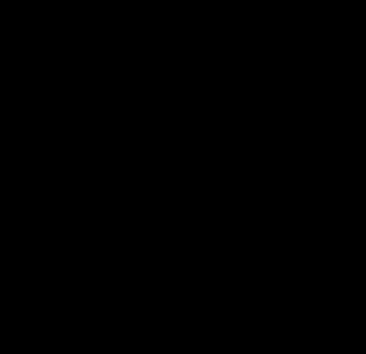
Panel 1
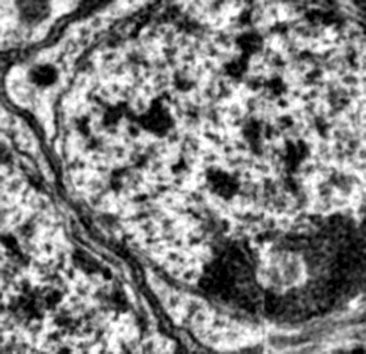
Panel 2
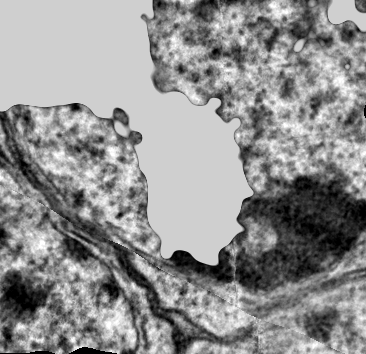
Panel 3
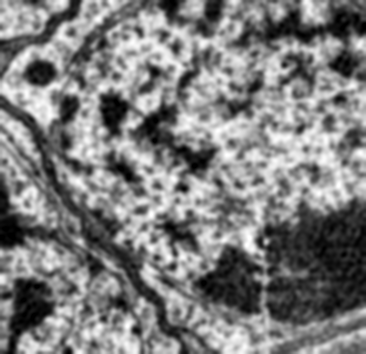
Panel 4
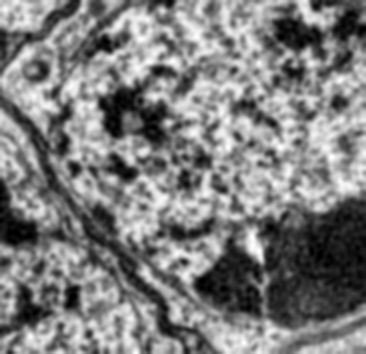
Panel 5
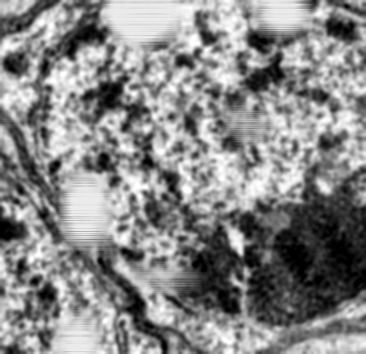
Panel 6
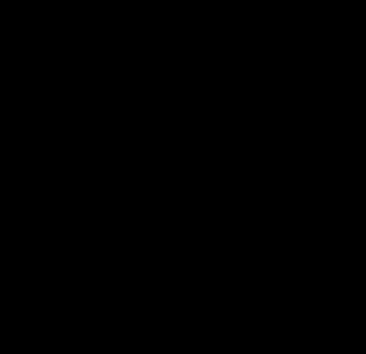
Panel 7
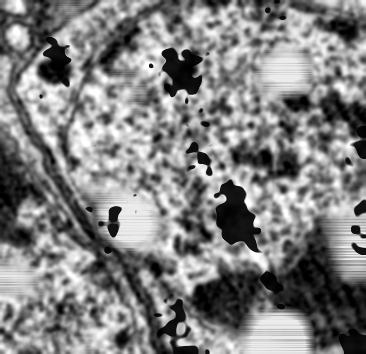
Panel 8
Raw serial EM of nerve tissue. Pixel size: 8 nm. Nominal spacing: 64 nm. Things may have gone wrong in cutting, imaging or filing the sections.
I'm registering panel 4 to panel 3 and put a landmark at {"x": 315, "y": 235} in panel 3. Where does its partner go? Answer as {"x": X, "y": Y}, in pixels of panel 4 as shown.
{"x": 346, "y": 272}

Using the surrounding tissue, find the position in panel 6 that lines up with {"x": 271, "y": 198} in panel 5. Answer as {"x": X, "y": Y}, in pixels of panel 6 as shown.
{"x": 252, "y": 196}

